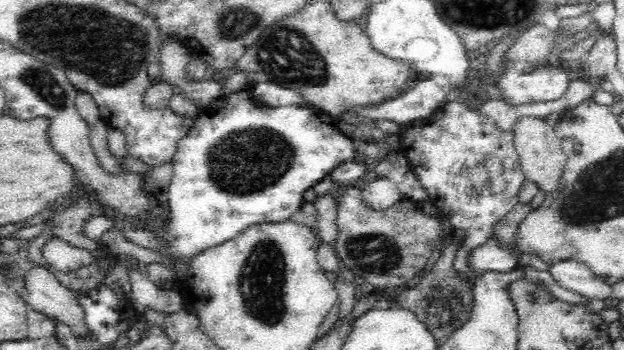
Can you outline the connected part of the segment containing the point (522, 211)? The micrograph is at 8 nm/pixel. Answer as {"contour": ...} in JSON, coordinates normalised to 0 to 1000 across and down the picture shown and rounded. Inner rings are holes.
{"contour":[[[830,580],[808,623],[803,623],[792,646],[787,663],[792,680],[804,709],[814,714],[817,726],[827,734],[827,749],[833,743],[833,731],[840,723],[832,714],[829,691],[825,691],[825,663],[833,637],[843,623],[851,603],[848,583]]]}

